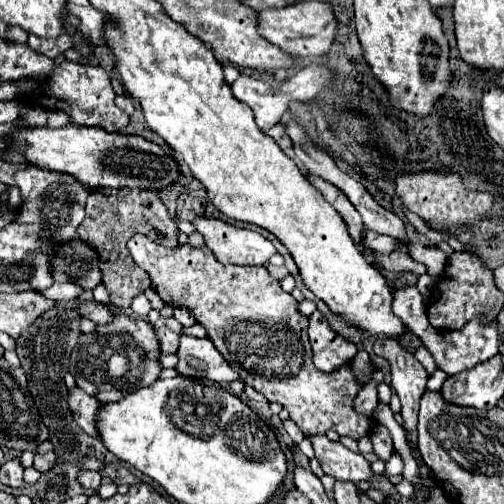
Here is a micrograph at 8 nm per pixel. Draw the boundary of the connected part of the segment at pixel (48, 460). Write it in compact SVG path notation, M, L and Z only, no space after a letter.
M47 452L47 454L37 454L37 456L35 456L35 462L33 462L33 468L37 468L39 472L45 472L49 466L55 466L53 462L55 462L55 456L53 456L51 452Z

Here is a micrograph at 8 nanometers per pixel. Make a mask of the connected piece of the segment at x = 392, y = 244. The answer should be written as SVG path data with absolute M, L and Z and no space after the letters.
M365 230L365 244L375 250L377 254L391 254L395 252L401 242L397 238L391 238L391 236L383 236L383 234L375 234L371 230Z

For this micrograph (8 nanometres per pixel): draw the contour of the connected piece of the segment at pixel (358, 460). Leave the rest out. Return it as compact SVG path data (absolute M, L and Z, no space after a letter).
M307 436L313 442L315 458L321 462L325 474L333 476L335 480L349 480L359 482L367 480L375 490L381 490L385 496L393 498L397 494L395 484L383 474L375 474L371 470L369 460L359 454L345 448L341 442L331 442L327 436Z

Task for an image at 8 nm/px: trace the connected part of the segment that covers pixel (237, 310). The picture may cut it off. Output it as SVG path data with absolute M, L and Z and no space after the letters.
M135 234L129 240L129 252L133 260L145 268L151 276L151 288L161 296L165 304L179 306L191 310L199 324L205 326L207 336L215 342L217 350L223 358L239 372L241 380L261 392L269 402L279 402L285 410L289 410L291 420L307 434L325 434L327 430L335 430L339 436L349 436L353 440L361 440L373 432L375 420L359 414L353 408L355 396L361 390L361 382L355 378L351 362L345 362L335 372L321 372L315 370L311 362L311 344L307 336L307 322L309 316L299 312L299 302L281 290L279 282L267 272L265 266L223 266L207 246L193 248L183 244L175 250L165 248L145 234Z

